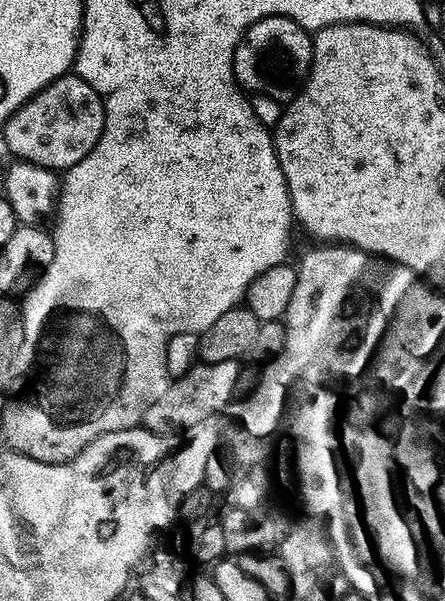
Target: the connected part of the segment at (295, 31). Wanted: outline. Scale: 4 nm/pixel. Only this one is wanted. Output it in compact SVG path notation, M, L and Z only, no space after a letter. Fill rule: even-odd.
M267 16L244 31L232 59L236 82L245 93L269 95L281 102L292 99L312 64L312 36L307 28L285 16Z

